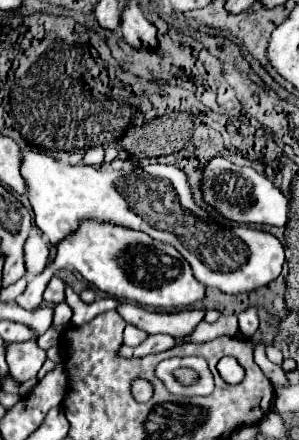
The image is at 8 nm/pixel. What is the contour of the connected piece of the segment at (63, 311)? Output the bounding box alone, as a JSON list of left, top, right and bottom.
[52,303,72,327]

